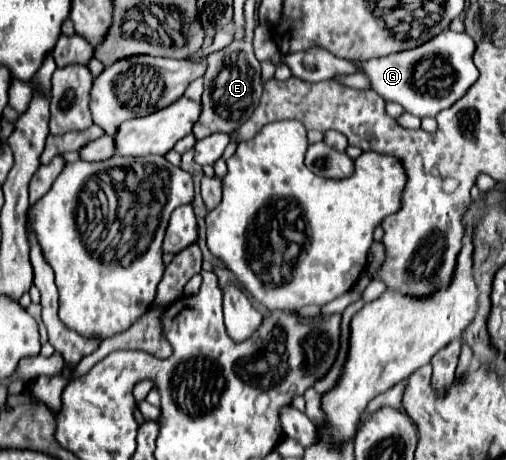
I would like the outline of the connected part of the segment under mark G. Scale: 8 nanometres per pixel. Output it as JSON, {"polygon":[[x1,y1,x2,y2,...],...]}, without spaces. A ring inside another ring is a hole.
{"polygon":[[445,30,433,40,417,48,395,52,395,54,381,56,381,58,351,60,351,62,357,66,359,72,363,72,369,78,371,90,377,92,385,102,397,102,409,114,425,118,425,116,437,116,441,110,455,104,471,88,471,84,479,78,479,70,473,64,473,52,475,52,475,42,469,34],[429,54,435,54,435,68,431,76,425,78,425,84,415,84,413,80,415,68]]}

